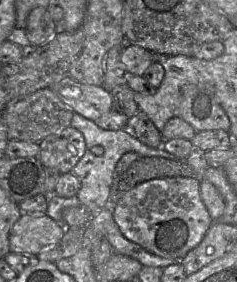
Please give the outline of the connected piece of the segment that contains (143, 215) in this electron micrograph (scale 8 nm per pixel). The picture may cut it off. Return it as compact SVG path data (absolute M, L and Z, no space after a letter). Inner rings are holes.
M165 177L142 182L127 191L111 211L128 240L158 256L179 260L202 241L213 222L201 199L197 177Z

